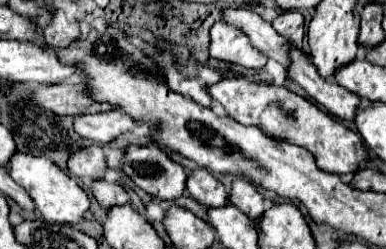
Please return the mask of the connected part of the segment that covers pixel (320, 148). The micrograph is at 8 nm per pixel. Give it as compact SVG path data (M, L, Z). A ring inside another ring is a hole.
M224 77L222 81L208 85L208 95L218 101L224 111L244 125L256 125L262 133L270 135L272 139L280 139L298 147L308 149L318 169L330 173L354 173L360 169L360 161L366 161L366 149L352 129L338 123L328 113L320 111L316 105L306 101L304 97L296 95L294 91L280 87L280 85L264 85L246 81L242 77Z

